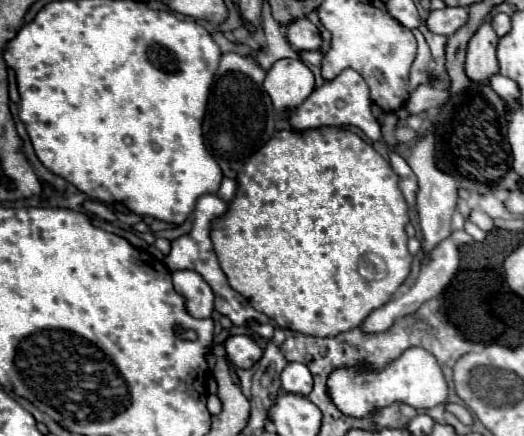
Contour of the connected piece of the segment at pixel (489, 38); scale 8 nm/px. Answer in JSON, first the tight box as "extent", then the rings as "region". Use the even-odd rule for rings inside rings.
{"extent":[465,23,499,83],"region":[[[483,23],[475,35],[469,41],[467,47],[467,61],[465,61],[465,73],[469,79],[477,83],[487,83],[487,79],[495,73],[499,73],[499,63],[495,57],[497,49],[497,33],[493,31],[491,23]]]}

